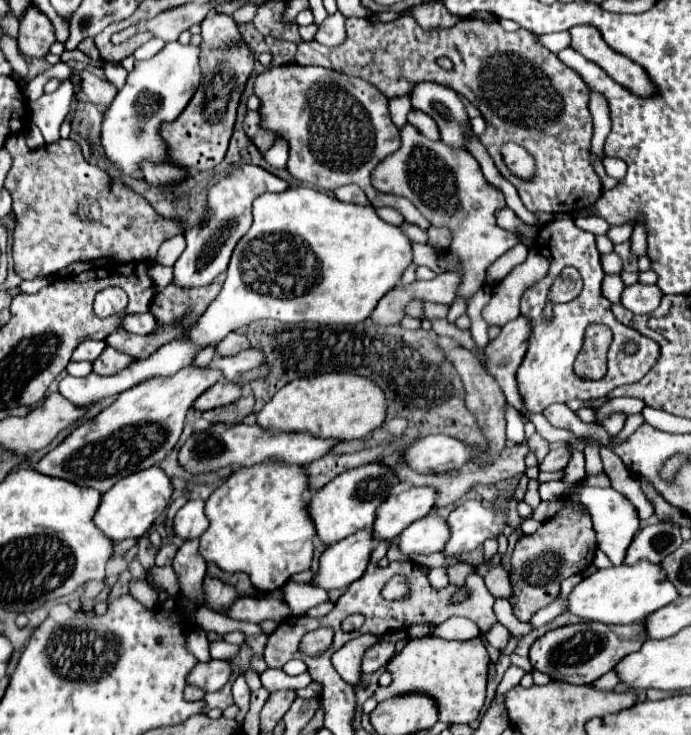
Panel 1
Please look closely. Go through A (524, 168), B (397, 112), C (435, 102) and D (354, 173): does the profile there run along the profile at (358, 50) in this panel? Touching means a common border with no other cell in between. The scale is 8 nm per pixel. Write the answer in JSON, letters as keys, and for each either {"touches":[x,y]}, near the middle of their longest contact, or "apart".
{"A":{"touches":[508,168]},"B":{"touches":[399,96]},"C":{"touches":[436,83]},"D":{"touches":[364,81]}}

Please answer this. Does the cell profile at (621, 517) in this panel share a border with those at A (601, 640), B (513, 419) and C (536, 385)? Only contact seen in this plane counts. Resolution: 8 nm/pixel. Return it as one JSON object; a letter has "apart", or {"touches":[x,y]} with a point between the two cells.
{"A":"apart","B":"apart","C":"apart"}

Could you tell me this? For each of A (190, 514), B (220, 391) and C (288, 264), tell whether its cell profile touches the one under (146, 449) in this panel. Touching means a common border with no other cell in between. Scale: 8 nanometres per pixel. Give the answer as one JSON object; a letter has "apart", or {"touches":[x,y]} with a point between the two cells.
{"A":"apart","B":{"touches":[204,391]},"C":{"touches":[155,376]}}

